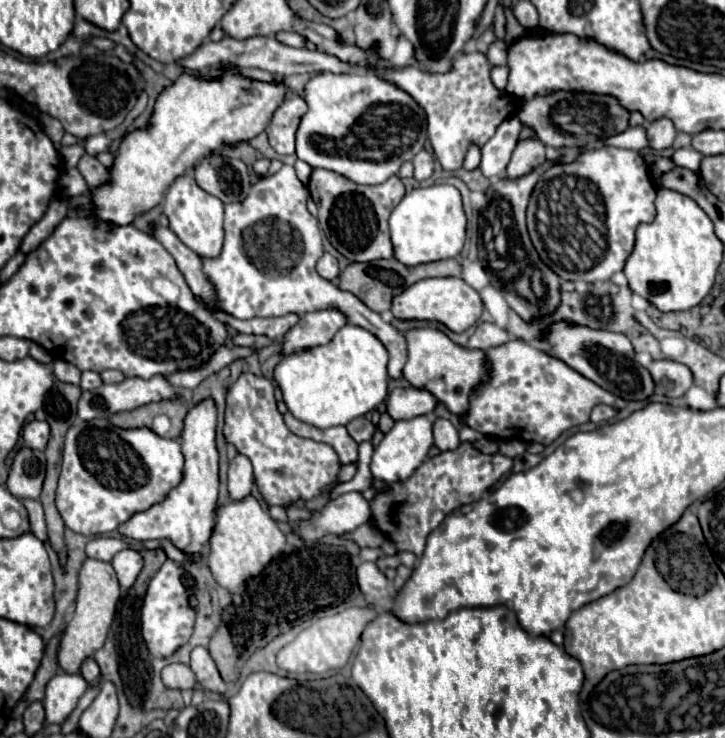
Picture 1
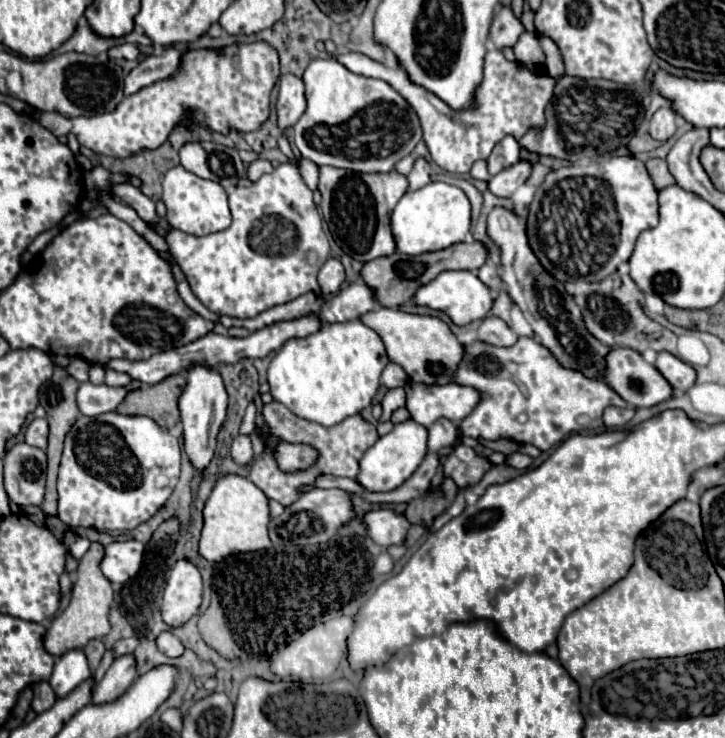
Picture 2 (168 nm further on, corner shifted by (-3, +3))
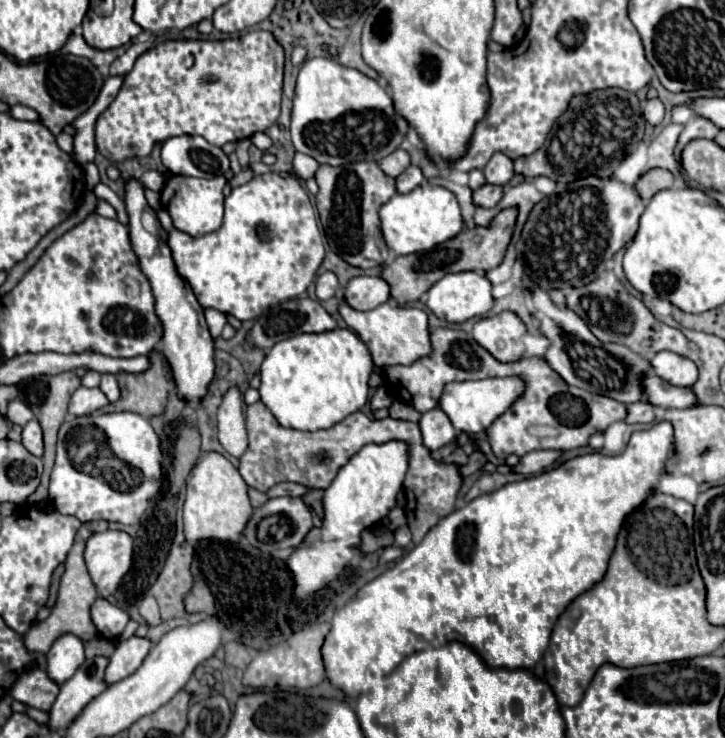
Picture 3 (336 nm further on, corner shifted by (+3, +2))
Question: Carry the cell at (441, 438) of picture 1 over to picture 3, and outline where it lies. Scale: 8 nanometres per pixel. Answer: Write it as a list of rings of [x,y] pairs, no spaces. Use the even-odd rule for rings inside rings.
[[[438,408],[424,412],[418,424],[420,424],[420,430],[422,430],[422,444],[428,450],[438,450],[438,448],[450,444],[456,438],[454,426],[450,424],[448,416]]]

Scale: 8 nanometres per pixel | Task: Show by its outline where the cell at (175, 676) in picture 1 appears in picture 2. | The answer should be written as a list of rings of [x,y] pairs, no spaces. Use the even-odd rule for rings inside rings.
[[[162,631],[158,637],[156,637],[156,643],[158,643],[158,649],[162,653],[166,653],[168,657],[178,657],[184,653],[184,645],[180,643],[180,639],[170,633],[170,631]]]

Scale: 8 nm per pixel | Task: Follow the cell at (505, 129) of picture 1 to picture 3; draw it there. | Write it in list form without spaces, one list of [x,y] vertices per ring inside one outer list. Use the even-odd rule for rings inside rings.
[[[494,154],[484,166],[484,176],[488,184],[508,184],[508,180],[514,176],[512,160],[506,154]]]

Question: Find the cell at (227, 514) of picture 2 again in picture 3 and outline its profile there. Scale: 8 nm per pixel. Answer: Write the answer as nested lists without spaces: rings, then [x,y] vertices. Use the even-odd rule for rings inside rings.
[[[216,452],[206,454],[200,464],[194,466],[186,480],[186,502],[184,502],[184,532],[188,542],[200,540],[222,540],[238,542],[244,538],[244,526],[252,518],[252,504],[248,498],[248,484],[240,472]]]

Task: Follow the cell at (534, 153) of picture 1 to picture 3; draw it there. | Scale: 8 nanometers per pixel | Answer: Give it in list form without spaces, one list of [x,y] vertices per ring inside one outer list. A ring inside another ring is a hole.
[[[484,184],[482,188],[478,188],[474,192],[474,204],[476,206],[484,206],[484,208],[492,208],[500,202],[500,198],[504,196],[502,186],[492,186],[492,184]]]

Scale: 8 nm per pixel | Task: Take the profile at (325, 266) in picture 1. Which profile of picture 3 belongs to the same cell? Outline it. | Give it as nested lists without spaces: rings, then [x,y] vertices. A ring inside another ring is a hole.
[[[322,272],[318,278],[316,278],[316,296],[318,300],[328,300],[332,296],[336,296],[338,292],[338,278],[334,272]]]

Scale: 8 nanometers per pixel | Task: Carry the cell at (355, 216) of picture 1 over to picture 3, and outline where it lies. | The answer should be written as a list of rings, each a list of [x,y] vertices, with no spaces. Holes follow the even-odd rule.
[[[356,162],[348,166],[336,166],[336,168],[320,166],[316,172],[316,182],[320,188],[316,194],[316,208],[330,248],[348,264],[358,268],[372,268],[372,266],[384,264],[388,260],[388,246],[384,242],[384,236],[376,236],[380,232],[378,208],[396,194],[396,180],[392,176],[386,176],[376,162]]]

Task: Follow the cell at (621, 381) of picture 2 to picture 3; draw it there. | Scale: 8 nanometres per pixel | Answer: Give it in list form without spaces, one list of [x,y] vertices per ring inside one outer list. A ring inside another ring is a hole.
[[[644,374],[644,378],[640,378],[640,386],[644,386],[644,400],[658,408],[688,408],[698,404],[690,388],[672,386],[656,374]]]

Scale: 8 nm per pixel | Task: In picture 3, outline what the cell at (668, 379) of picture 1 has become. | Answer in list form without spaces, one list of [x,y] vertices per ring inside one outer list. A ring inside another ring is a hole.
[[[658,352],[650,360],[650,366],[656,376],[660,376],[662,380],[666,380],[672,386],[690,388],[698,378],[696,364],[688,358],[674,354],[674,352]]]

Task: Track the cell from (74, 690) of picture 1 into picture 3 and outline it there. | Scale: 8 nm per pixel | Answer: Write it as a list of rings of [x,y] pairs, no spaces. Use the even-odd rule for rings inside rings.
[[[74,634],[60,636],[46,654],[46,674],[56,684],[66,682],[84,662],[84,644]]]

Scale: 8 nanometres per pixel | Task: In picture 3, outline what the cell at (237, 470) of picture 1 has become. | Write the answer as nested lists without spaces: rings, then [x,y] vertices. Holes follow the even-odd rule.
[[[230,388],[218,408],[218,438],[226,452],[236,458],[240,458],[248,448],[248,430],[238,388]]]

